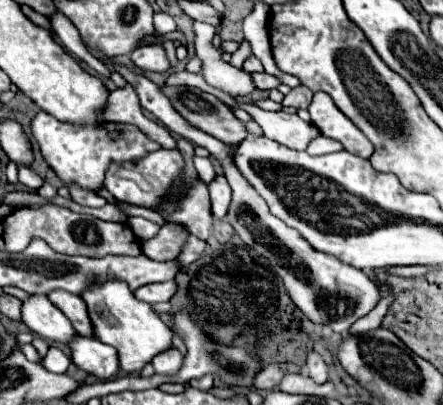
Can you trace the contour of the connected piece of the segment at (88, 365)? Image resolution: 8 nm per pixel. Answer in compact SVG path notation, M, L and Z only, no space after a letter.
M76 336L70 342L70 348L74 364L88 374L94 374L98 380L112 380L120 372L118 352L96 338Z

